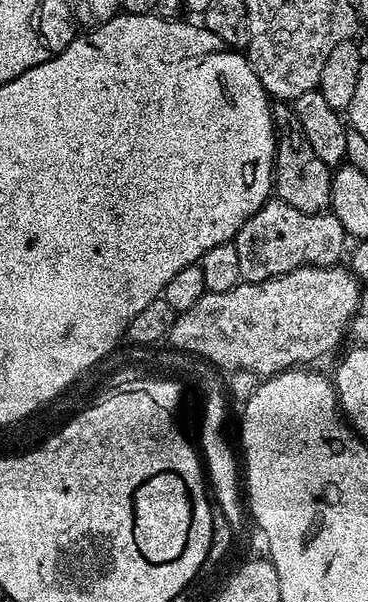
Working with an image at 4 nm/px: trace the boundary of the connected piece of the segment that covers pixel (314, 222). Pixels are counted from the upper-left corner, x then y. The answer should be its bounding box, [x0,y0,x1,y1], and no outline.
[235,197,346,283]

